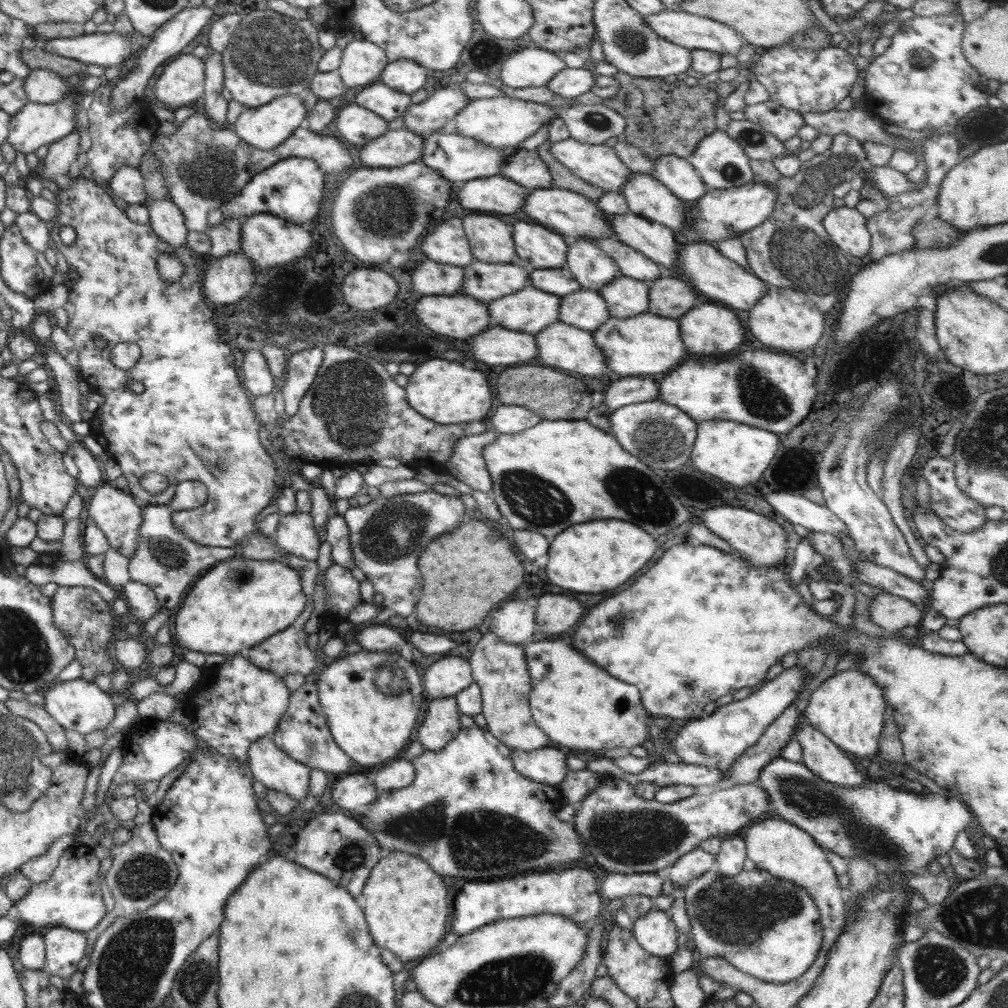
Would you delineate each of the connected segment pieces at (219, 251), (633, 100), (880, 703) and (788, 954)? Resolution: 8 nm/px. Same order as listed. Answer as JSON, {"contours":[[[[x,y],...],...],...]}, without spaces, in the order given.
{"contours":[[[[224,219],[222,224],[211,226],[205,233],[210,236],[212,259],[241,250],[241,226],[244,219]]],[[[616,72],[613,77],[620,84],[618,98],[610,98],[606,106],[614,106],[618,114],[625,116],[626,142],[640,148],[652,160],[664,155],[689,157],[698,143],[716,129],[715,104],[718,94],[714,88],[703,87],[692,81],[680,81],[672,77],[642,78]]],[[[848,669],[823,681],[810,694],[803,712],[816,730],[825,734],[847,754],[868,758],[879,752],[879,738],[885,725],[887,708],[882,689],[878,688],[873,678],[858,669]]],[[[714,869],[684,889],[696,956],[727,960],[743,973],[771,983],[800,978],[816,960],[823,938],[821,916],[810,894],[793,882],[760,869],[726,877]]]]}

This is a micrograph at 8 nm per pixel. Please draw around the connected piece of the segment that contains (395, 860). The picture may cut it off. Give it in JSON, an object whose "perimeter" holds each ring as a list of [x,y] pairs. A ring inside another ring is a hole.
{"perimeter":[[[400,851],[385,854],[388,854],[388,856],[382,858],[372,868],[372,874],[367,878],[361,892],[366,898],[366,906],[364,906],[363,910],[365,920],[370,930],[370,935],[380,948],[392,950],[402,962],[406,963],[410,962],[410,960],[418,962],[426,957],[426,954],[446,936],[446,920],[448,920],[446,886],[444,886],[442,878],[438,874],[434,874],[432,868],[418,856]]]}

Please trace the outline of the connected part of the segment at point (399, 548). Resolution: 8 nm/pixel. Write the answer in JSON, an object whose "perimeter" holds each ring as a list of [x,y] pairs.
{"perimeter":[[[426,491],[390,498],[380,495],[368,504],[346,510],[342,516],[349,528],[351,553],[356,566],[373,584],[375,592],[382,594],[382,608],[390,608],[398,616],[414,614],[422,588],[422,574],[418,572],[416,564],[418,554],[422,554],[432,538],[458,528],[465,521],[464,507],[458,497]]]}

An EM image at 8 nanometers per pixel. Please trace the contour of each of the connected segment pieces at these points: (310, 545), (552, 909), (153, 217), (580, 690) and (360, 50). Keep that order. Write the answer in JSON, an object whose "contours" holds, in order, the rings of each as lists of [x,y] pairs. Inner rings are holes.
{"contours":[[[[308,512],[280,514],[273,540],[288,554],[306,560],[316,561],[318,558],[320,540]]],[[[572,865],[563,869],[532,872],[532,876],[498,880],[498,882],[466,882],[464,888],[455,896],[452,933],[460,938],[478,928],[491,923],[541,914],[551,914],[574,920],[584,932],[588,933],[603,912],[601,894],[596,889],[596,878],[592,871],[582,866]]],[[[170,198],[148,200],[149,225],[158,238],[178,250],[186,245],[186,235],[189,231],[185,225],[182,211]]],[[[540,640],[523,645],[531,676],[529,707],[534,722],[552,742],[572,749],[600,751],[604,748],[631,748],[649,743],[651,717],[642,706],[641,694],[636,686],[620,682],[606,674],[572,644],[560,640]]],[[[353,39],[343,48],[340,66],[337,68],[346,88],[358,88],[364,84],[380,82],[382,70],[388,64],[382,47],[364,39]]]]}

